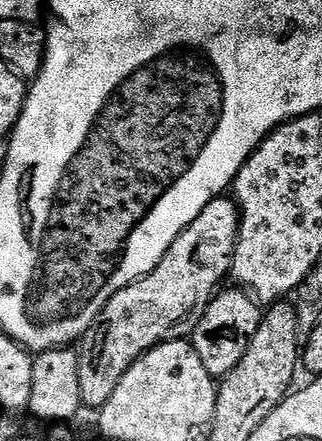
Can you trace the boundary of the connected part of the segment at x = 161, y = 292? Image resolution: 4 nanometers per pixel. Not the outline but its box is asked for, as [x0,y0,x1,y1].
[78,195,239,410]

